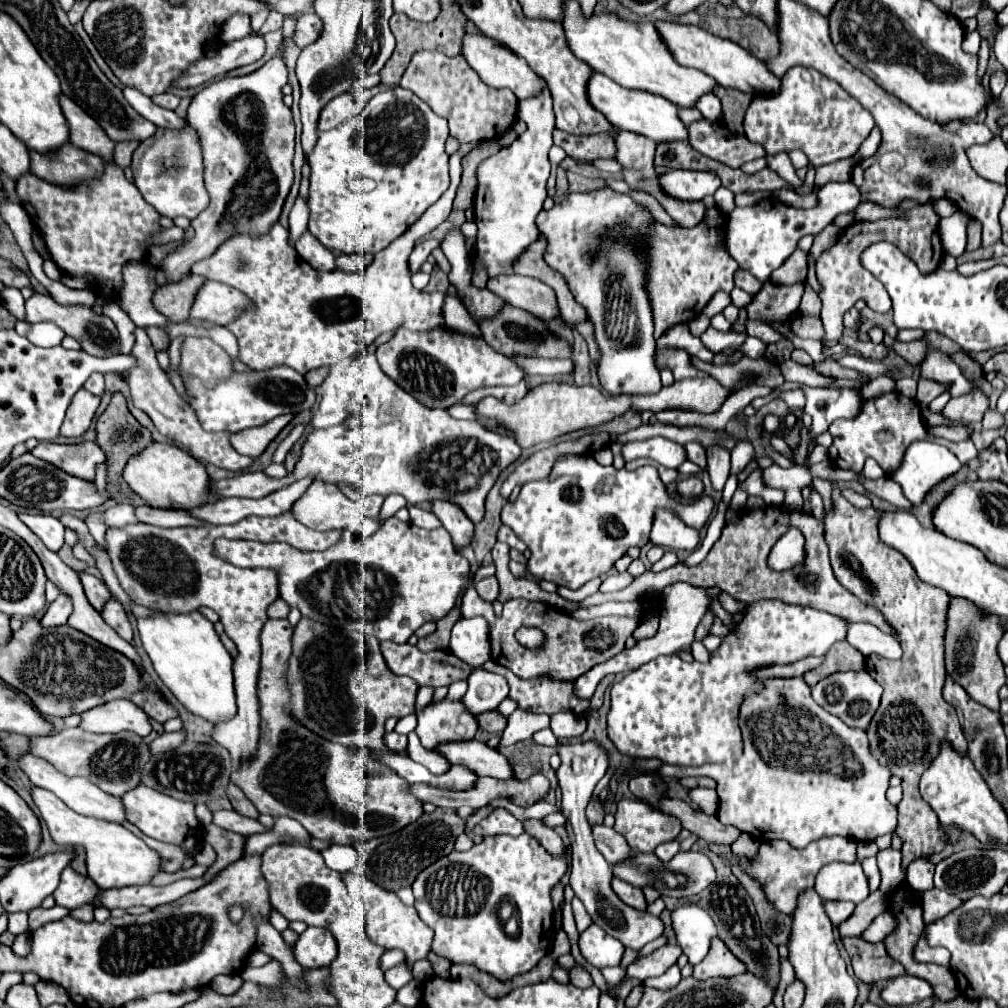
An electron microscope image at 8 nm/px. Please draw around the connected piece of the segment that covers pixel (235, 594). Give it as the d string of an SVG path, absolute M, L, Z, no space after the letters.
M287 510L275 518L249 516L237 524L231 524L231 526L205 524L205 526L183 526L183 528L159 528L159 526L151 526L151 524L131 524L131 526L123 526L123 528L107 528L105 544L103 546L97 544L97 548L109 556L121 588L131 596L131 600L135 604L151 608L151 610L173 612L173 614L181 614L181 612L187 614L201 606L207 606L219 614L221 624L225 626L225 634L235 642L235 646L239 650L239 656L233 662L237 714L227 724L217 724L213 730L213 736L215 736L215 742L223 744L231 752L233 766L239 764L239 760L247 760L247 756L251 756L251 752L255 752L255 740L259 740L259 700L255 696L255 684L257 684L257 674L259 674L259 656L261 656L259 636L261 636L261 628L269 620L267 608L271 606L271 602L275 602L279 598L279 594L277 594L275 572L265 570L265 568L239 568L239 566L229 564L225 558L215 554L215 540L221 536L227 540L287 542L287 544L291 544L295 548L303 548L303 550L327 550L341 538L341 534L343 534L343 530L319 532L319 530L307 528L305 524L301 524L295 518L293 510Z

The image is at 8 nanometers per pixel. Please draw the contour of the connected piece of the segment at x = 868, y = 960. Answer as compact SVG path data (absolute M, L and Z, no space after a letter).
M843 938L843 946L851 954L855 976L867 984L905 974L903 964L891 960L881 942L871 944L863 938Z

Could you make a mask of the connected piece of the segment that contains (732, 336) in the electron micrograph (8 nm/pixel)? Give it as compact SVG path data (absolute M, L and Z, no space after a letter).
M711 326L701 334L701 342L703 342L709 350L713 350L713 352L717 352L717 354L719 354L723 348L727 348L727 346L739 348L739 346L743 344L743 340L745 340L743 334L735 334L735 332L719 332L719 330L711 328Z

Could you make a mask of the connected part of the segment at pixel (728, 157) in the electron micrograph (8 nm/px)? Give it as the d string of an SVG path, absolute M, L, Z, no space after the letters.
M693 122L689 126L689 142L703 156L719 160L731 168L739 168L749 160L765 156L759 144L751 144L745 136L729 132L721 122Z

